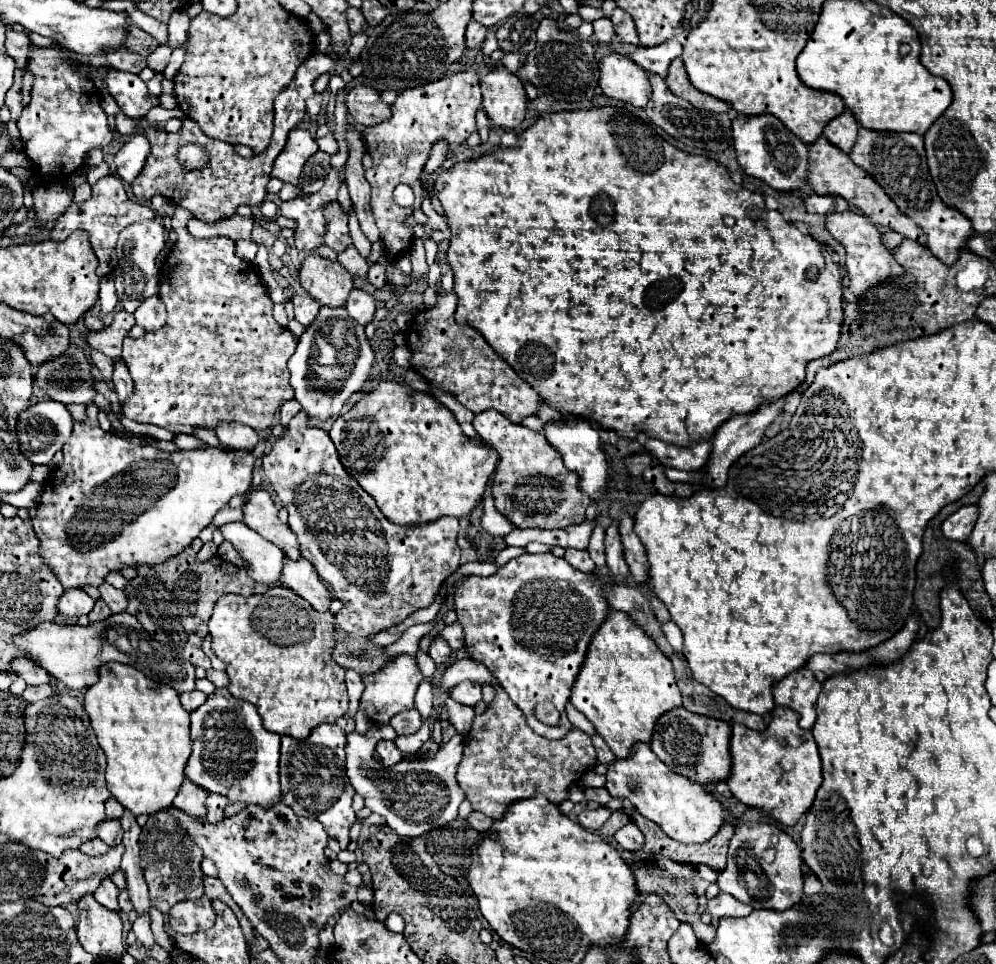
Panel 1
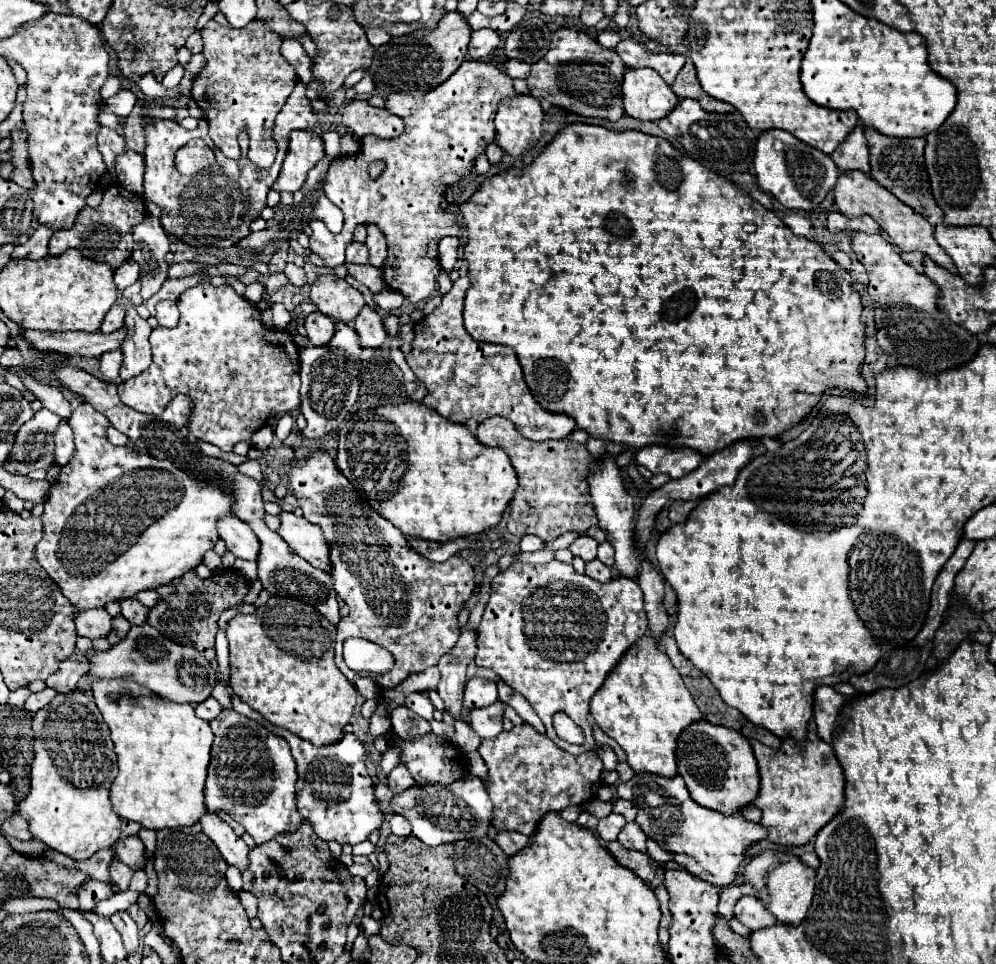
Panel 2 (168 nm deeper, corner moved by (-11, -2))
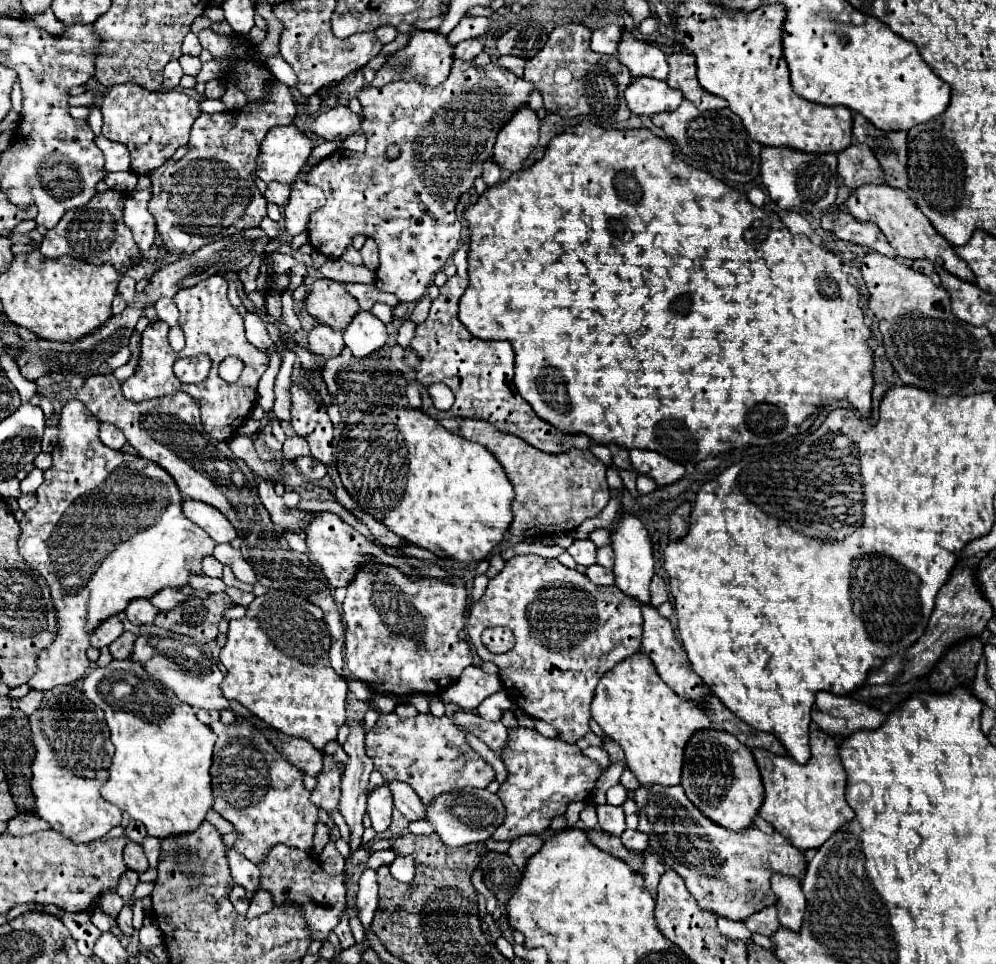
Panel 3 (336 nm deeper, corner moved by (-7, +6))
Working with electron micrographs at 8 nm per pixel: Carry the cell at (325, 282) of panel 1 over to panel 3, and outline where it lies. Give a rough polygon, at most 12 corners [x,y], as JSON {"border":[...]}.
{"border":[[317,280],[305,310],[335,330],[359,312],[357,300],[335,280]]}

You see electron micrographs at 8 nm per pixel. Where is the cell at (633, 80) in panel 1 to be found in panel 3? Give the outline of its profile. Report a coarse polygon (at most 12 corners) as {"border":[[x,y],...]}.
{"border":[[633,80],[625,92],[637,116],[673,112],[683,94],[663,80]]}

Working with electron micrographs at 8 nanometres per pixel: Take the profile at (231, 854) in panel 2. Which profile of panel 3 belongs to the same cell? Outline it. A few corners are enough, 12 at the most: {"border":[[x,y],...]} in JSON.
{"border":[[229,848],[233,880],[245,888],[247,900],[261,890],[261,872]]}

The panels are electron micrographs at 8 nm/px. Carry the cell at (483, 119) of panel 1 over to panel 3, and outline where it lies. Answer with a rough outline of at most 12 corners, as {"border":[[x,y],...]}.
{"border":[[493,160],[483,164],[483,182],[495,186],[501,182],[501,168]]}

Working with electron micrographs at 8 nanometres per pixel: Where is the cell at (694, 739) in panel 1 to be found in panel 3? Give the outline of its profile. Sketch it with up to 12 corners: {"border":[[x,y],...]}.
{"border":[[697,732],[681,786],[715,824],[751,828],[759,768],[729,732]]}

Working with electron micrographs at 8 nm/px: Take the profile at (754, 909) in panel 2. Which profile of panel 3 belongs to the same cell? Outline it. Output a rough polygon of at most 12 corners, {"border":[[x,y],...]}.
{"border":[[777,906],[765,908],[745,924],[753,934],[779,930]]}

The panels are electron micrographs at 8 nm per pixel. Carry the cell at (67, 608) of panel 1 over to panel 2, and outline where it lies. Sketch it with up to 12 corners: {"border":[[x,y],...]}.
{"border":[[105,608],[79,610],[79,636],[101,638],[111,632]]}

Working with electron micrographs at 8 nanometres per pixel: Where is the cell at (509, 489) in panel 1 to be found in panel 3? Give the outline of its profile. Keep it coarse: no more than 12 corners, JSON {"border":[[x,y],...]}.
{"border":[[485,420],[459,434],[515,488],[511,534],[559,534],[609,502],[589,450],[547,456]]}

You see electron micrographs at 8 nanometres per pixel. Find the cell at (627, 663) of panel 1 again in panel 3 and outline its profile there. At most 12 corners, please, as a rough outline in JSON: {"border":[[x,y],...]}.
{"border":[[643,652],[603,676],[591,716],[645,788],[679,784],[711,728]]}

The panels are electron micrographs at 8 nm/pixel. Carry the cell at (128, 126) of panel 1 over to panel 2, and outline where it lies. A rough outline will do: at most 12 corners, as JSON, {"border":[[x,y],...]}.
{"border":[[121,90],[105,102],[111,112],[125,120],[135,108],[135,94]]}

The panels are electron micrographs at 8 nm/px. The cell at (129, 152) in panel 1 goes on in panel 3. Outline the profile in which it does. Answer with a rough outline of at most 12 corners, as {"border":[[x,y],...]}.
{"border":[[103,136],[95,144],[107,172],[129,170],[129,152]]}

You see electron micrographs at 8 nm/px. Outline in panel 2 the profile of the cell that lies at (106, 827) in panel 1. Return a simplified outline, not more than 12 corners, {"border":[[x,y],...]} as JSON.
{"border":[[139,836],[115,842],[115,856],[133,870],[143,860]]}

